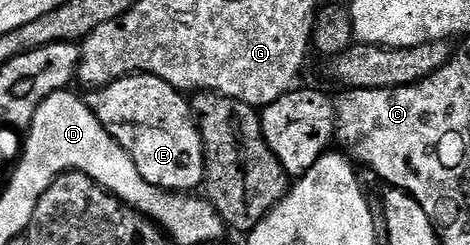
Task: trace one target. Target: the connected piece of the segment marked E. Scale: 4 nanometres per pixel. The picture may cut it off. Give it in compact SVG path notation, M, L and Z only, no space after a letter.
M131 74L129 78L123 78L112 82L108 86L102 86L91 91L87 95L88 107L98 116L102 128L126 148L130 160L142 172L142 180L146 184L154 184L163 190L175 190L177 192L196 192L204 185L204 145L200 129L196 126L196 119L192 116L192 108L189 99L181 91L176 90L166 80L162 80L153 74Z

